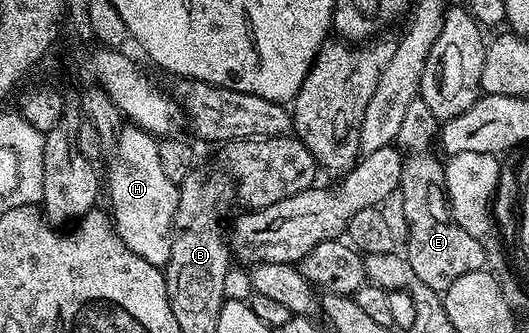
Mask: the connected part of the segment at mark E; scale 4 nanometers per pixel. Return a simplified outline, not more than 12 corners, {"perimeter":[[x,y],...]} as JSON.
{"perimeter":[[409,101],[397,143],[405,254],[442,293],[482,270],[484,242],[451,217],[440,120]]}

